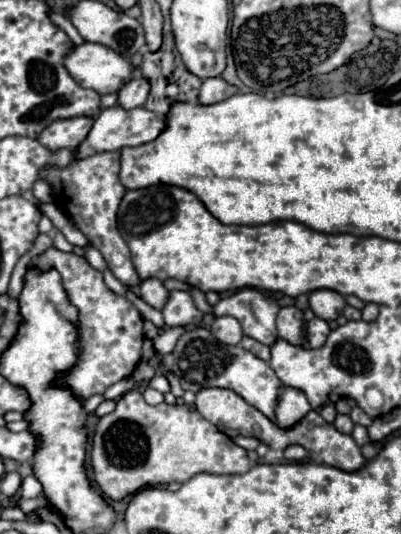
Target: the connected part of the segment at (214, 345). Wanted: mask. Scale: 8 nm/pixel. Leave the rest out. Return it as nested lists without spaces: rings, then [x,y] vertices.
[[[197,326],[187,330],[175,350],[173,350],[175,362],[173,362],[173,372],[175,376],[179,376],[179,382],[183,386],[183,390],[191,390],[191,392],[199,392],[201,388],[209,388],[209,386],[219,386],[219,388],[229,388],[233,392],[237,392],[239,396],[243,396],[243,400],[247,400],[251,406],[259,408],[265,416],[269,416],[271,420],[275,420],[275,404],[277,404],[277,394],[281,388],[279,378],[275,376],[275,372],[269,368],[267,362],[263,362],[261,358],[253,356],[251,352],[243,350],[241,346],[227,346],[221,344],[219,340],[215,340],[215,336]]]

